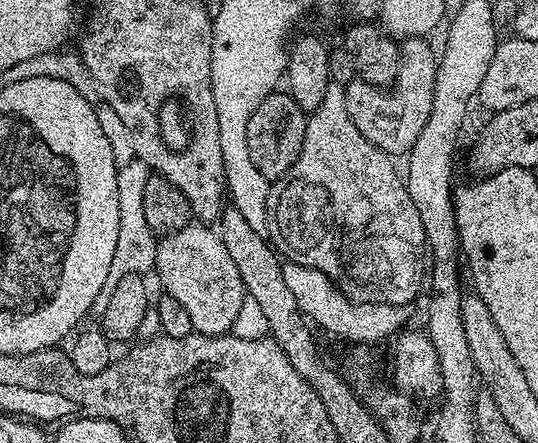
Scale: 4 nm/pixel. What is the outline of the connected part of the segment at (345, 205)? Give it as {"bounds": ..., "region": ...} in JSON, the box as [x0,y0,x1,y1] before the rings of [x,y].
{"bounds":[266,80,427,304],"region":[[[338,80],[330,81],[328,88],[324,92],[324,100],[320,100],[318,107],[309,111],[306,120],[306,131],[304,132],[304,144],[300,148],[292,168],[288,168],[288,172],[284,172],[284,176],[270,182],[270,191],[267,192],[266,224],[267,235],[275,251],[287,262],[295,262],[301,266],[306,266],[310,270],[322,270],[323,273],[330,275],[335,280],[358,278],[358,282],[370,282],[370,286],[382,286],[382,290],[386,290],[386,298],[408,304],[409,296],[414,293],[415,285],[424,282],[424,276],[422,276],[422,252],[424,256],[424,247],[427,243],[424,225],[420,222],[420,213],[416,210],[416,206],[408,194],[403,175],[400,173],[399,168],[397,170],[394,167],[394,162],[395,159],[391,155],[384,153],[380,148],[376,148],[376,144],[372,144],[364,136],[364,132],[360,132],[360,128],[356,128],[356,124],[352,124],[352,116],[348,116],[345,85],[341,81],[338,83]]]}

